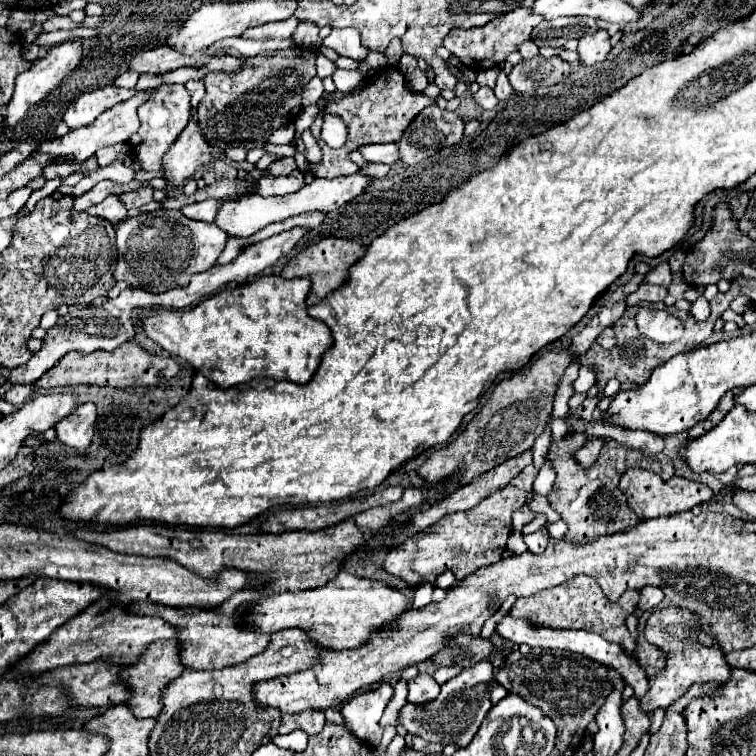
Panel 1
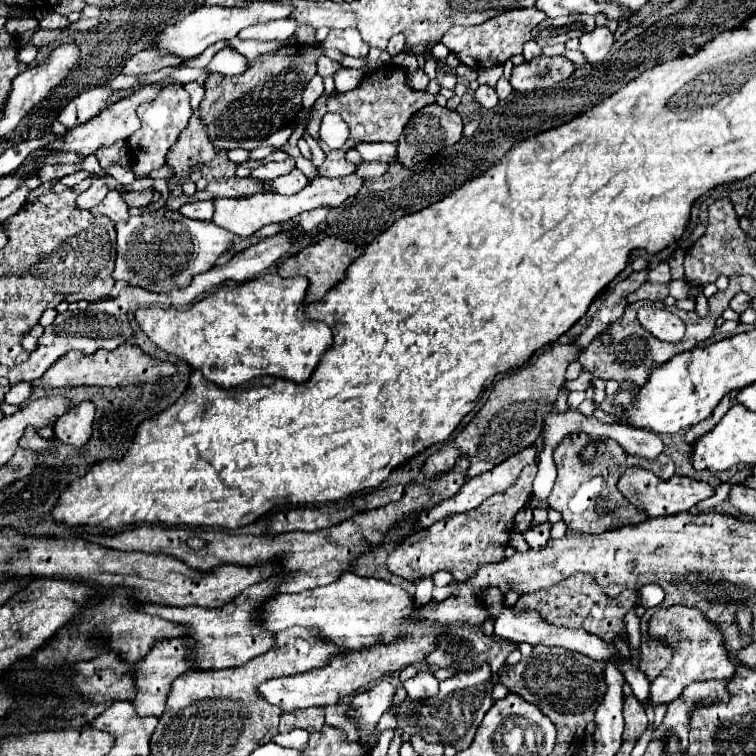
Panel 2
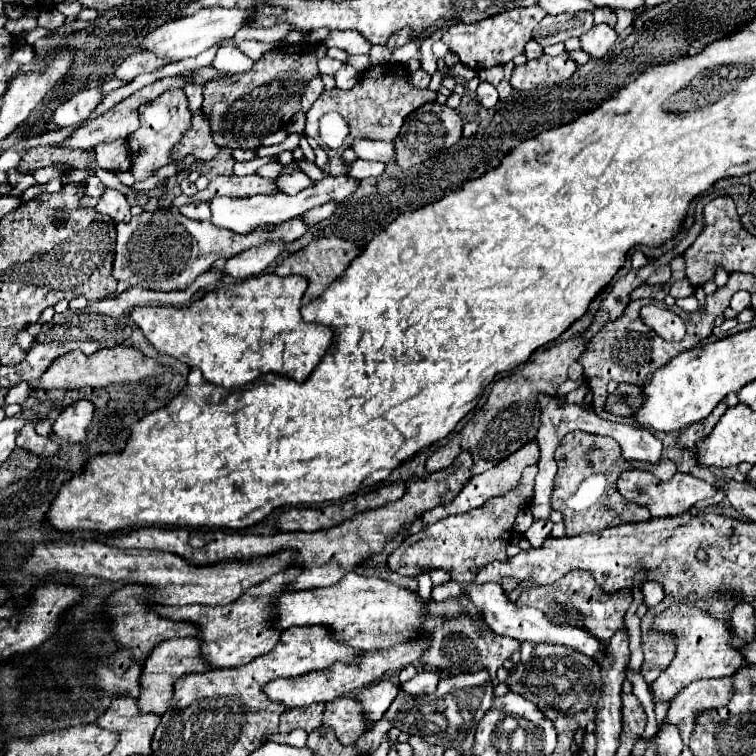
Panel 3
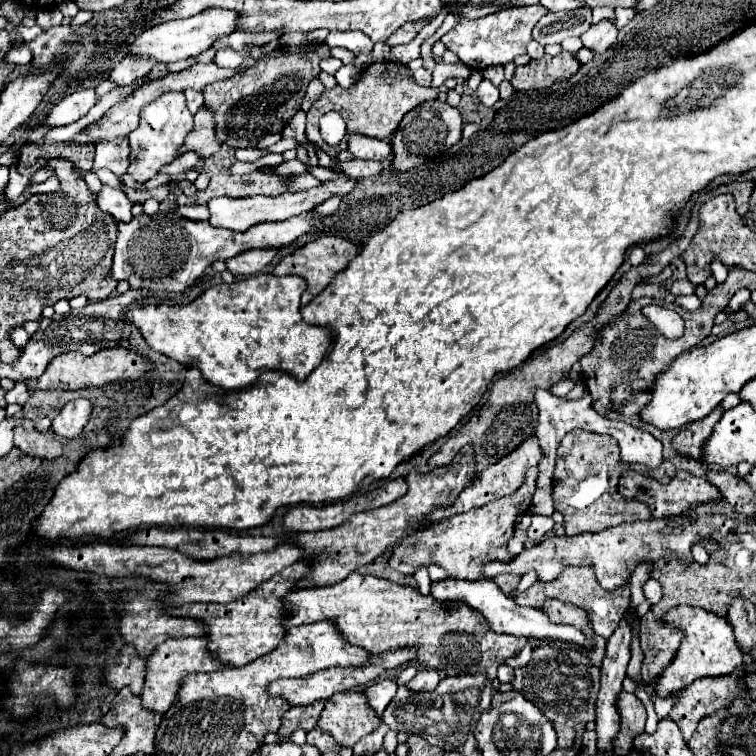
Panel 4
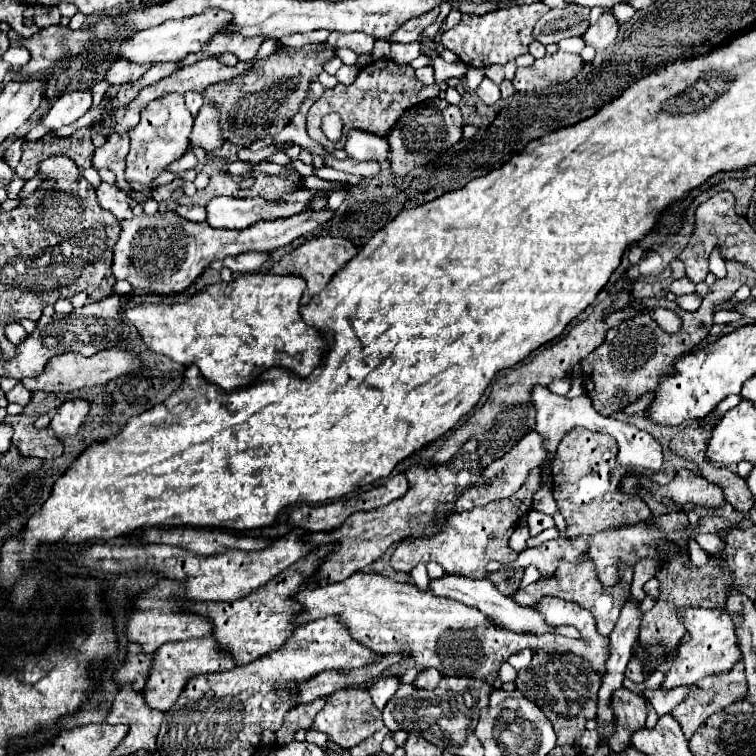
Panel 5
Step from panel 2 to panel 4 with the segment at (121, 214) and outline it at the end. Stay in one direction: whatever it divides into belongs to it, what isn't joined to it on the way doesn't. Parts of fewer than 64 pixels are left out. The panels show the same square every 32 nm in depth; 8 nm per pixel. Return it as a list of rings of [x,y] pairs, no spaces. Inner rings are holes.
[[[102,186],[102,190],[98,192],[98,208],[102,212],[112,214],[118,222],[128,222],[132,220],[132,202],[128,200],[128,196],[124,192],[120,192],[118,188],[112,186]]]

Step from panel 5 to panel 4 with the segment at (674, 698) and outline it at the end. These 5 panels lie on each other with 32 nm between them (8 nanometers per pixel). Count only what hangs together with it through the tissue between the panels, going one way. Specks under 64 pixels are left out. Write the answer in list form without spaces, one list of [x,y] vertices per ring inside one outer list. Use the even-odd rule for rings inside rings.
[[[656,692],[652,694],[652,702],[654,702],[654,708],[656,708],[656,714],[658,718],[664,718],[668,716],[668,712],[672,710],[672,704],[676,704],[676,696],[656,696]]]

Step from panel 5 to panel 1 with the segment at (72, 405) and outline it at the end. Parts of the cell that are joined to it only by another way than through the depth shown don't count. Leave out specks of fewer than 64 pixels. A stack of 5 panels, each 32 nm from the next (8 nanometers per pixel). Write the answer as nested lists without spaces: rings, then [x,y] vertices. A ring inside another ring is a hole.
[[[86,402],[72,412],[72,416],[66,416],[56,424],[58,440],[66,446],[72,446],[76,450],[86,450],[94,436],[94,420],[96,420],[96,406]]]

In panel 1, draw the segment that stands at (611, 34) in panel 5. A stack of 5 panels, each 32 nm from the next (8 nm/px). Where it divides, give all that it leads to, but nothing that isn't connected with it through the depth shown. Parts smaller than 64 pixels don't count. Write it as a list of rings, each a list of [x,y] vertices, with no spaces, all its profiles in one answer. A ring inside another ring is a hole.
[[[596,30],[594,34],[584,36],[578,44],[582,66],[594,66],[598,62],[604,62],[608,52],[610,52],[610,34],[606,30]]]

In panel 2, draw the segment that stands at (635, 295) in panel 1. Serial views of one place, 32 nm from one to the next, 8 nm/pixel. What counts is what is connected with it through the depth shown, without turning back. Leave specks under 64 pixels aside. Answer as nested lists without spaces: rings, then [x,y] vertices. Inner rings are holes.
[[[645,282],[639,289],[628,295],[627,301],[629,304],[640,300],[657,301],[660,299],[659,294],[661,293],[661,287],[662,285],[660,284]]]

